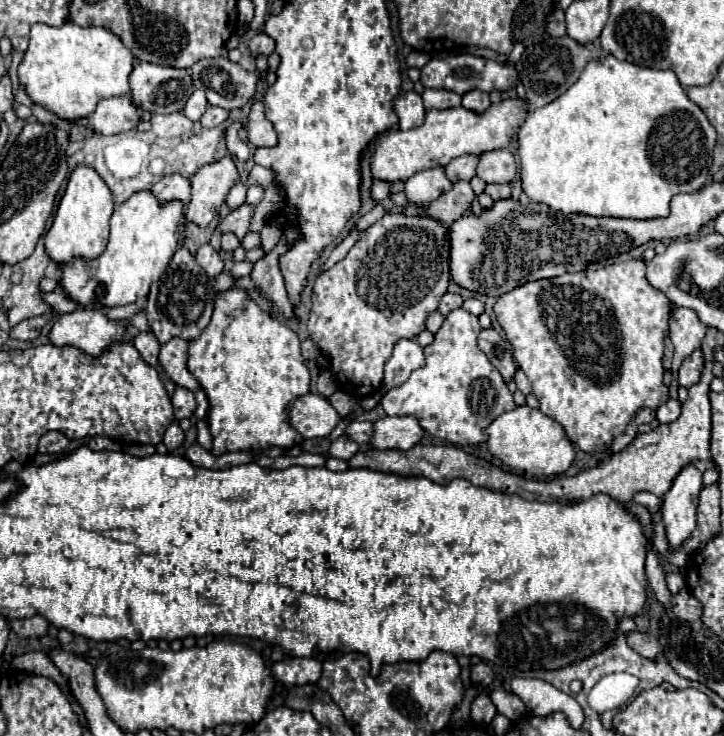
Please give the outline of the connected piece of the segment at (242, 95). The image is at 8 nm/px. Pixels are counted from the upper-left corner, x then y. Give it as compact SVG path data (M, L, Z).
M228 57L200 59L190 67L190 75L194 89L206 93L208 105L218 105L228 111L250 103L258 83L254 73L248 73Z

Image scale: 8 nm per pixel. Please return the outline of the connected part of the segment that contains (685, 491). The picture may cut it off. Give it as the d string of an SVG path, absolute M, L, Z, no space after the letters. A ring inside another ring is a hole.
M688 465L674 479L670 491L664 495L662 521L668 539L668 551L676 551L696 529L696 507L702 489L702 473Z

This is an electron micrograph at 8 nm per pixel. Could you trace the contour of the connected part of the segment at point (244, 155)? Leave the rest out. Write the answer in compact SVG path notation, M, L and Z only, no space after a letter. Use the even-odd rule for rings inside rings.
M234 125L228 129L226 145L228 145L230 155L234 155L238 161L246 161L246 159L250 157L250 147L248 147L248 143L246 143L246 141L242 141L242 139L238 137L238 131L236 131L236 127L234 127Z

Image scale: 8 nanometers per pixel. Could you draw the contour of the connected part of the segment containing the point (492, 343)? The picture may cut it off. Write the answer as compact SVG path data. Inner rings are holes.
M492 327L490 329L482 329L480 335L478 335L478 347L488 355L490 363L494 367L498 367L502 377L506 381L510 381L514 377L514 373L516 373L516 363L514 363L510 347L506 343L508 341L502 339L502 335L498 331L494 331Z

